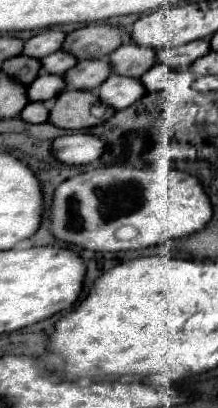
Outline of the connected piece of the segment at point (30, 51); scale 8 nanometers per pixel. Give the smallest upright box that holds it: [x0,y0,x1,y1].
[23,29,67,59]

